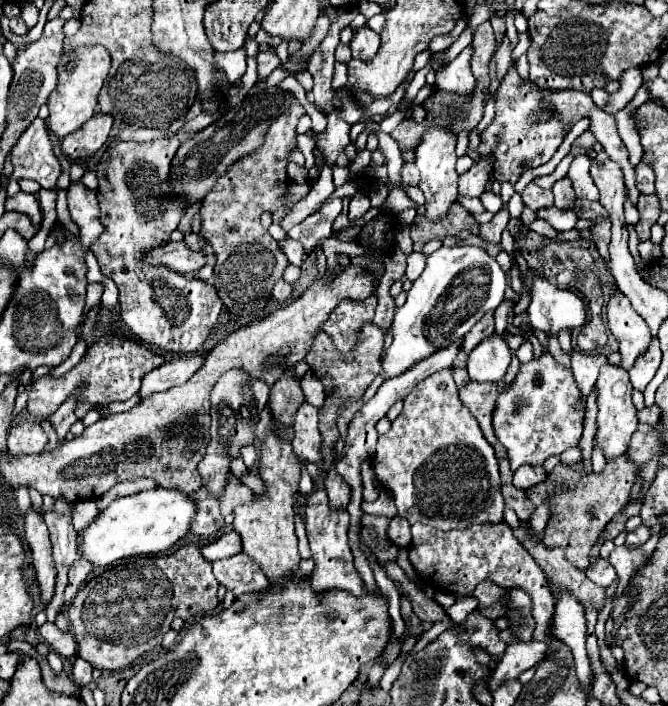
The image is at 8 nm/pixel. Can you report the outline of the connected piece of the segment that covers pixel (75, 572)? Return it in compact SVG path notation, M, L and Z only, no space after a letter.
M78 556L76 562L70 566L70 572L68 572L68 586L66 586L66 592L64 592L66 602L76 596L80 584L86 580L90 570L92 570L92 564L84 556Z

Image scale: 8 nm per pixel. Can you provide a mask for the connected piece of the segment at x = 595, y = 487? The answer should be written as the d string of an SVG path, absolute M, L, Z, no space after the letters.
M622 454L620 458L614 458L604 466L600 474L586 474L582 462L576 466L558 464L544 482L532 486L526 490L526 496L530 500L548 500L546 494L552 492L552 486L560 486L556 494L552 494L552 518L548 522L548 528L544 528L542 542L546 546L560 546L566 552L566 558L580 570L586 570L590 566L590 550L598 542L602 530L606 524L628 504L632 482L636 482L636 466L628 462L628 454Z

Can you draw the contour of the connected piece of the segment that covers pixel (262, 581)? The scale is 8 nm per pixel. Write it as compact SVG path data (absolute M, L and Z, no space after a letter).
M244 552L232 558L222 558L220 562L214 562L212 568L214 568L216 580L226 588L230 588L236 596L244 592L264 590L268 586L266 574Z

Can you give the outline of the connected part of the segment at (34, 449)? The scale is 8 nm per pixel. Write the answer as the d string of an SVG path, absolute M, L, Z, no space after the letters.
M20 422L8 430L8 452L20 454L40 454L48 442L48 436L36 422Z

